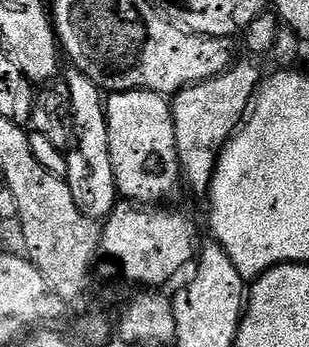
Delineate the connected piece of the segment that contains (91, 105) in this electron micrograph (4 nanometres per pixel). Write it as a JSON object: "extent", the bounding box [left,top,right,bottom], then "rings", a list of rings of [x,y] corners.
{"extent":[63,69,119,221],"rings":[[[69,69],[69,72],[63,75],[63,82],[69,91],[71,120],[71,146],[65,157],[67,173],[64,180],[69,184],[71,197],[75,197],[75,205],[79,205],[79,213],[104,221],[119,203],[117,182],[111,165],[111,137],[105,116],[106,100],[101,88],[96,87],[86,75],[75,69]]]}

